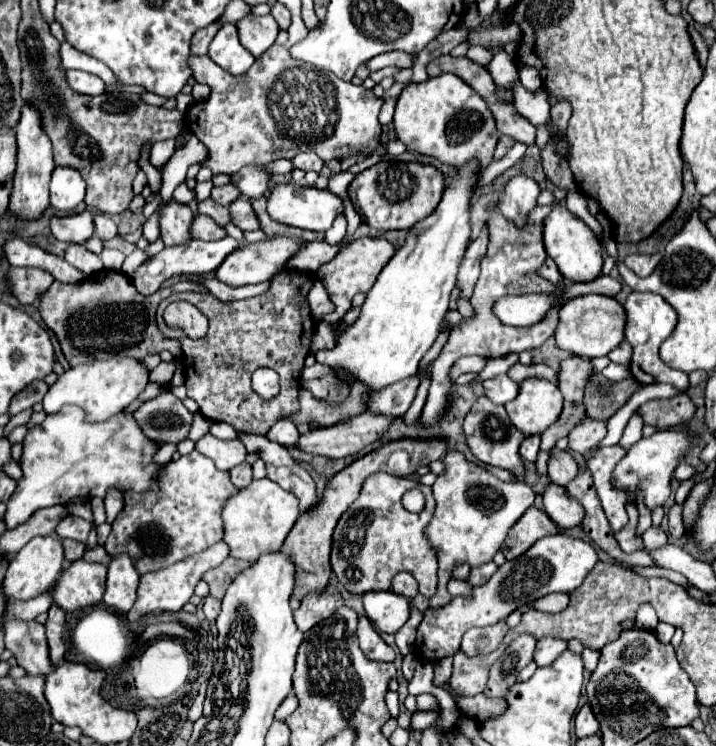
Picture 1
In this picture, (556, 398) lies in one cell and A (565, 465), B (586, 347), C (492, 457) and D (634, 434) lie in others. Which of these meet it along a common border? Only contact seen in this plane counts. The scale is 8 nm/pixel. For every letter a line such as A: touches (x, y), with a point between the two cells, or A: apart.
A: apart
B: apart
C: touches (513, 422)
D: apart

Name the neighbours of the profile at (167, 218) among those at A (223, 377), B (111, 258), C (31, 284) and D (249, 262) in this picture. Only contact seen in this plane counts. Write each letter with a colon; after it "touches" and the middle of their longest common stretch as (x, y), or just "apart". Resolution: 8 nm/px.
A: apart
B: apart
C: apart
D: apart

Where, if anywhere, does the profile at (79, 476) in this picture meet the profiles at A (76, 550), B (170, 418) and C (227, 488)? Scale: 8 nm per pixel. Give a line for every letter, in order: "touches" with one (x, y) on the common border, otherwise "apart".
A: apart
B: touches (143, 432)
C: touches (149, 489)

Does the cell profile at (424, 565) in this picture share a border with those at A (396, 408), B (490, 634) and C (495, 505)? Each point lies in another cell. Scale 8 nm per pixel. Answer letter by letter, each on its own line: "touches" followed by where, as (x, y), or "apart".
A: apart
B: apart
C: touches (431, 542)

